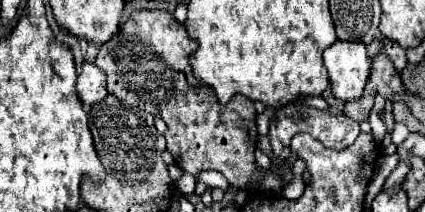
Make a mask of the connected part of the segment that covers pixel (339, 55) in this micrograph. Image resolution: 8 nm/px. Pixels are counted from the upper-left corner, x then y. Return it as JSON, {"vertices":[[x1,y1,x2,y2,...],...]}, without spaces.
{"vertices":[[337,40,325,48,323,60,329,72,333,96,343,102,359,98,371,70,371,58,367,56,365,44]]}

